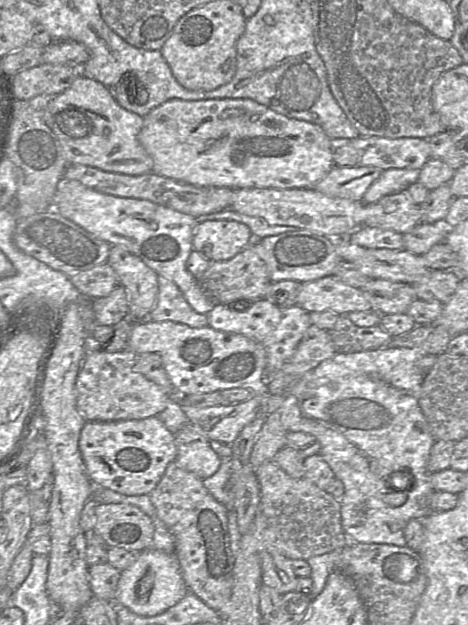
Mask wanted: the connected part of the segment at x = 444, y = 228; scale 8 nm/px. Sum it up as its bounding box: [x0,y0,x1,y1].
[402,221,450,255]

